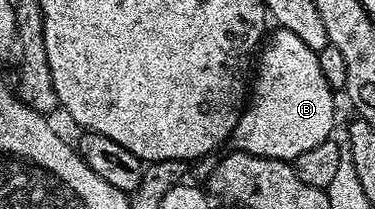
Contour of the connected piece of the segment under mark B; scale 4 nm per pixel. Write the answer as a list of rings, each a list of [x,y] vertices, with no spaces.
[[[280,28],[275,32],[258,51],[253,89],[235,126],[233,146],[235,150],[244,150],[253,156],[293,160],[301,156],[301,152],[332,137],[337,94],[321,72],[318,53],[294,32]]]

